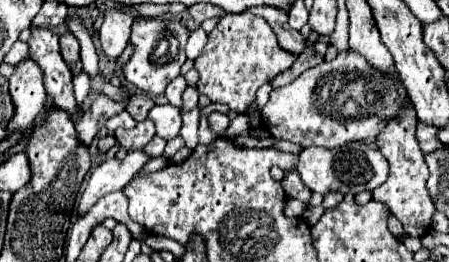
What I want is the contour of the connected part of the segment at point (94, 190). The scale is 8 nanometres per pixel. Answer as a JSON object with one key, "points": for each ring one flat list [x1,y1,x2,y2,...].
{"points":[[131,151,125,159,111,159,101,163,89,177,89,183,79,201,79,215,89,211,103,195,123,189,133,175,149,161,143,151]]}

